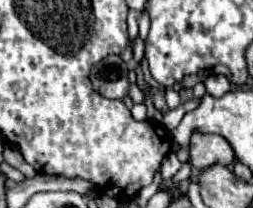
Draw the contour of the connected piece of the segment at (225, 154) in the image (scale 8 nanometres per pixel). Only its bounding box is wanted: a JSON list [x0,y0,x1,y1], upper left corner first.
[190,133,234,169]

